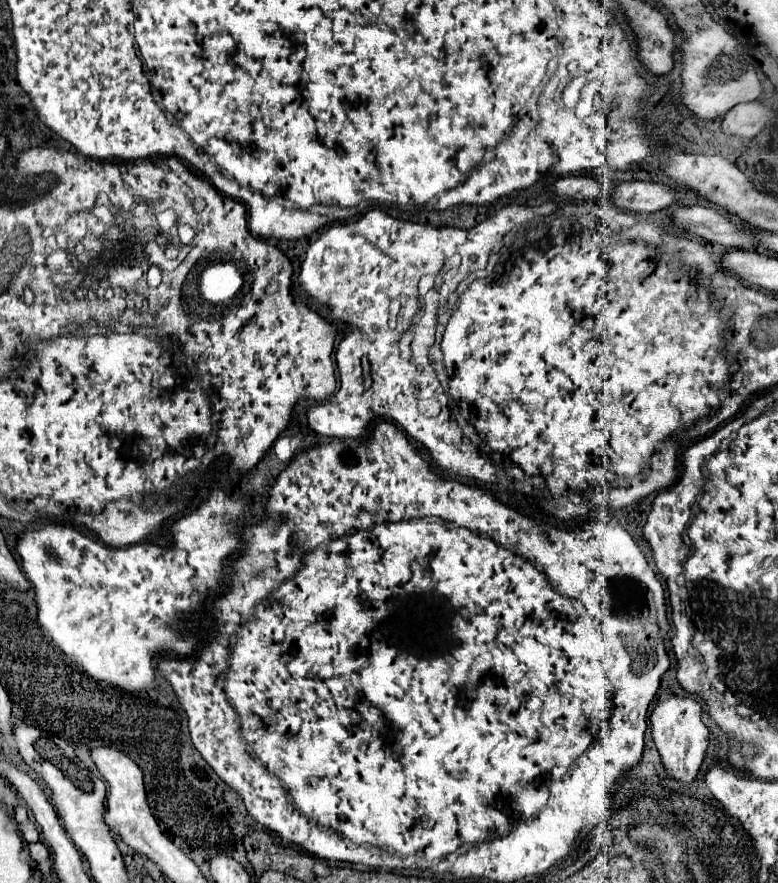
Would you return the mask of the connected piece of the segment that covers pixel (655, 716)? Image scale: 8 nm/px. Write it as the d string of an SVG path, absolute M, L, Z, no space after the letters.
M672 696L656 706L656 710L648 716L648 722L668 778L680 782L682 786L690 786L710 746L710 730L702 722L700 702L696 702L692 696Z

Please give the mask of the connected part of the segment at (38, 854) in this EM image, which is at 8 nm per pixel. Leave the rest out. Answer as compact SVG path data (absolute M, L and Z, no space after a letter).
M42 842L28 844L28 850L30 850L30 856L32 856L36 862L44 862L44 860L48 860L48 858L50 858L48 848L46 848Z

